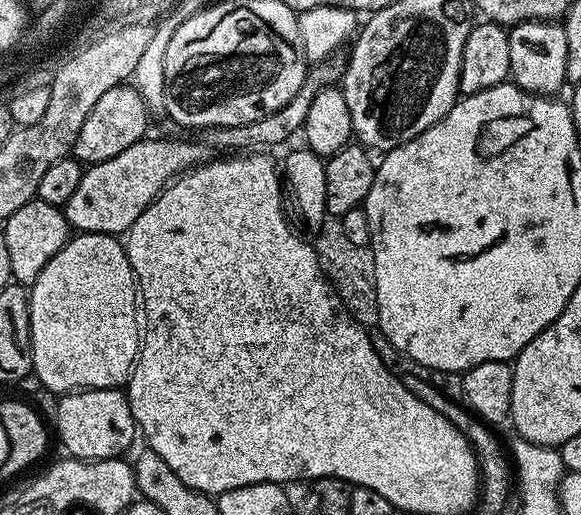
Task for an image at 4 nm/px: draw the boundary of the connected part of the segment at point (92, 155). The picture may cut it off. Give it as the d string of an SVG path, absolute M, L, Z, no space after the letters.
M125 84L110 88L110 92L104 93L99 98L98 104L90 108L90 116L86 116L86 122L81 124L82 132L78 132L78 140L72 146L72 154L81 164L110 160L110 156L126 152L130 144L139 142L145 137L149 133L148 122L150 123L148 105L135 85Z

